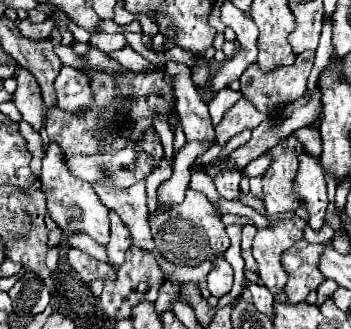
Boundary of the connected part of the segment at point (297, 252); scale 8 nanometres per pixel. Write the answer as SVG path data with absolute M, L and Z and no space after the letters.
M301 239L281 255L283 269L289 275L289 281L283 289L283 293L289 297L289 303L305 301L305 297L325 281L317 269L317 257L321 255L321 249L323 245L311 245Z

